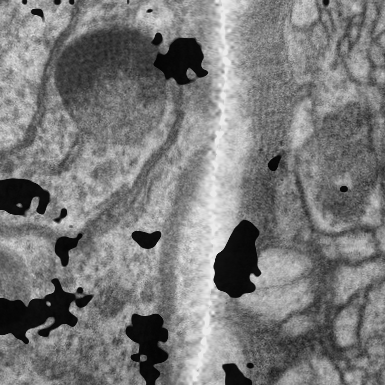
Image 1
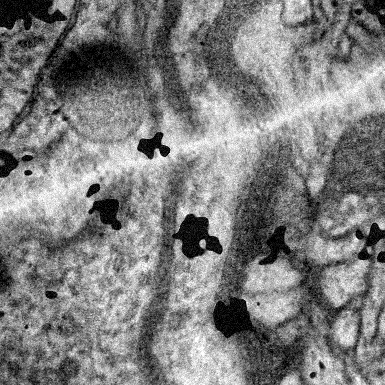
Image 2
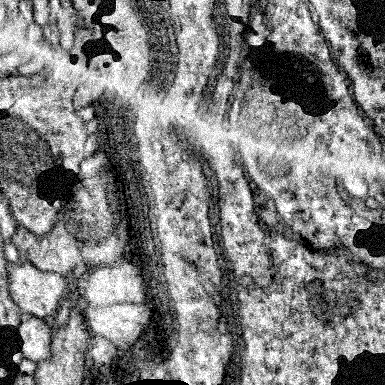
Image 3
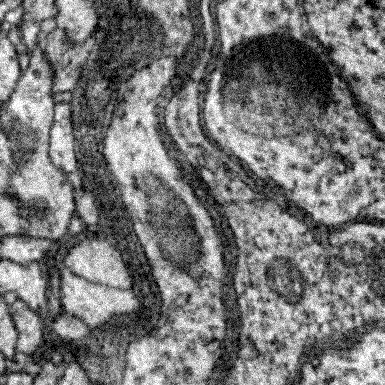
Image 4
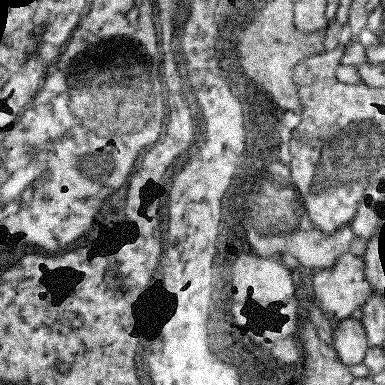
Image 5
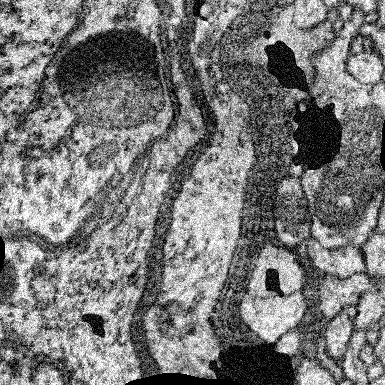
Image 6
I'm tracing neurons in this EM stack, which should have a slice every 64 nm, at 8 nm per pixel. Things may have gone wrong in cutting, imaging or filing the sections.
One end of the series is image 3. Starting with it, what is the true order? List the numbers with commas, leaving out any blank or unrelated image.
3, 5, 2, 6, 1, 4

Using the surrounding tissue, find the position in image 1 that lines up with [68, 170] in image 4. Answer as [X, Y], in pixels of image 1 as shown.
[299, 160]

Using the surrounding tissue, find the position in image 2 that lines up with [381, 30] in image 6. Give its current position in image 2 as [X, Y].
[369, 33]

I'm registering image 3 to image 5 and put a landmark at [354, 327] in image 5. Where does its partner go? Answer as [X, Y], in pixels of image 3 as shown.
[28, 323]

